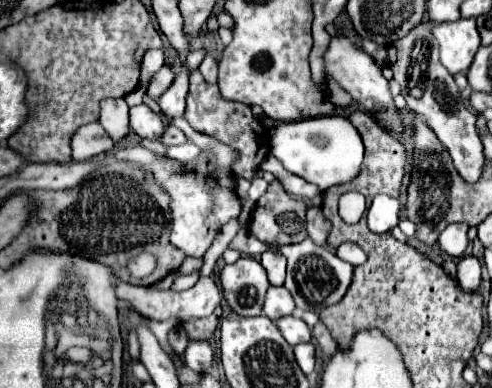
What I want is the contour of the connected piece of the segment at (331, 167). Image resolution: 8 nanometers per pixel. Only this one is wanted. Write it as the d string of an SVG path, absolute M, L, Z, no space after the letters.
M315 117L275 125L269 131L269 153L277 157L287 171L325 191L333 185L341 185L357 177L363 163L363 141L347 117Z

